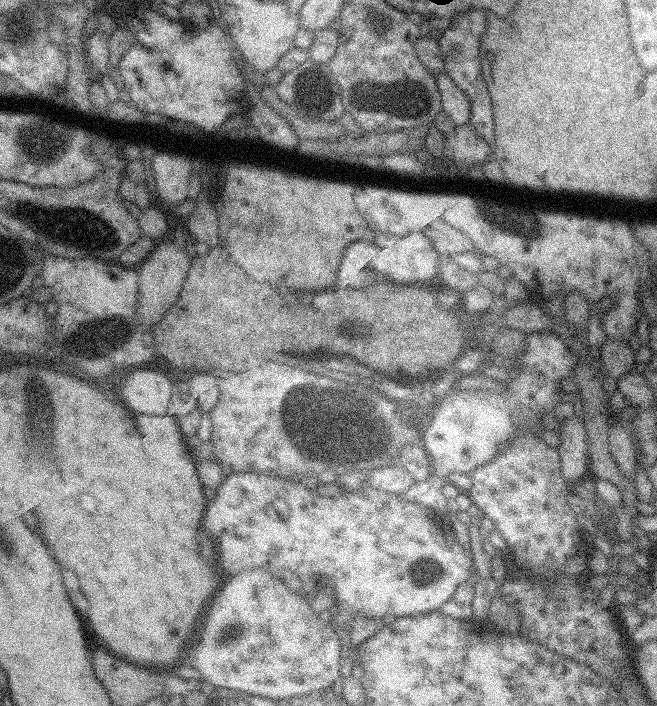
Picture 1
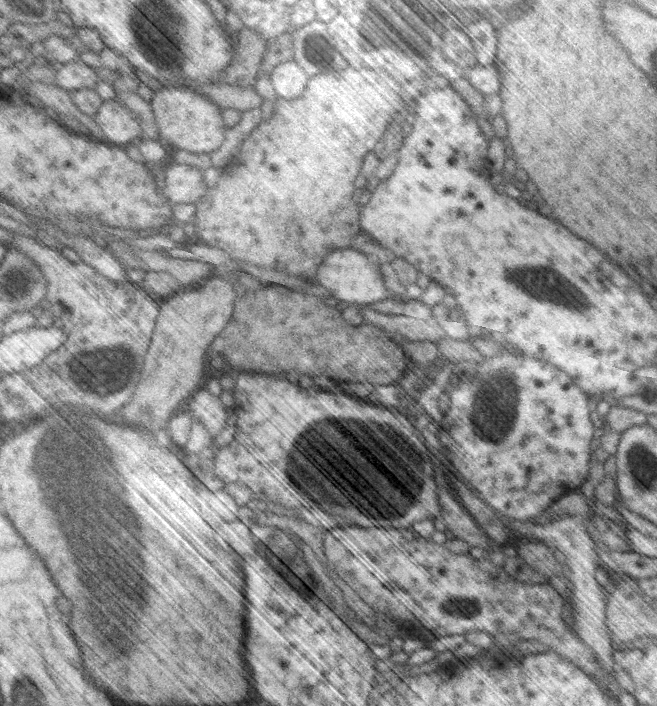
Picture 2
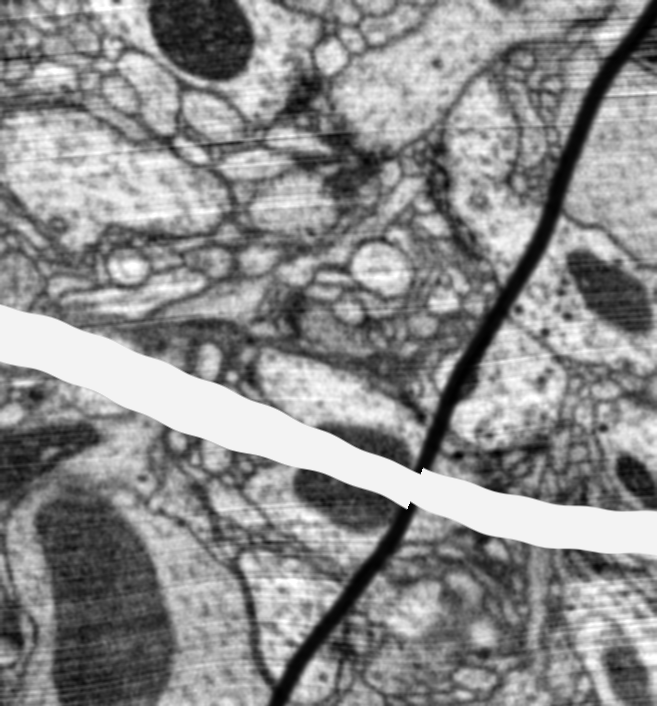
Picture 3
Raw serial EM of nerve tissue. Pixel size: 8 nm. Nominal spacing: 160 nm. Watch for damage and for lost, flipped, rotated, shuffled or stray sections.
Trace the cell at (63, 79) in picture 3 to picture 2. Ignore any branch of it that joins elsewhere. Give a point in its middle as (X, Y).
(76, 75)

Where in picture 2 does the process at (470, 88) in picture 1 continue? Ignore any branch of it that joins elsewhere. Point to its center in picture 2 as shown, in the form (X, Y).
(483, 37)

